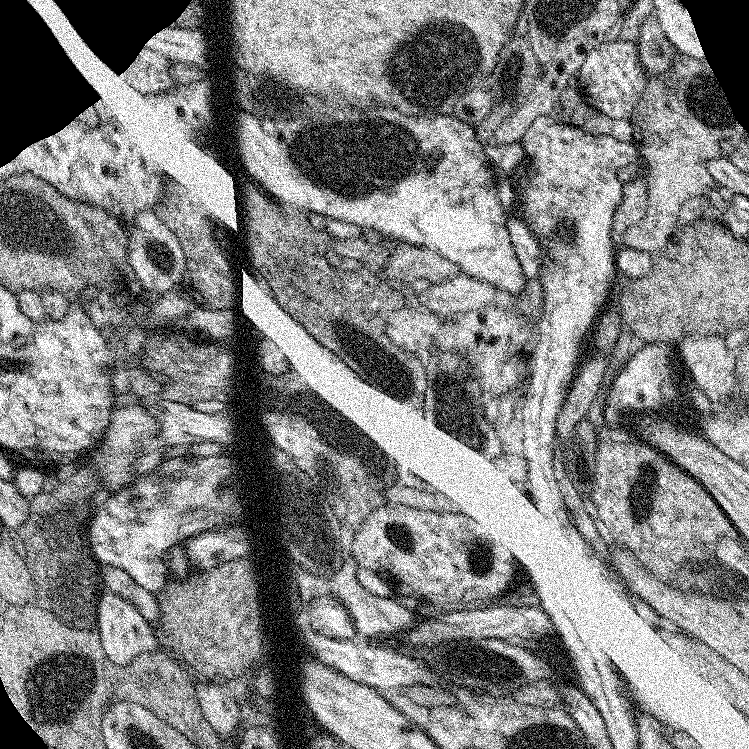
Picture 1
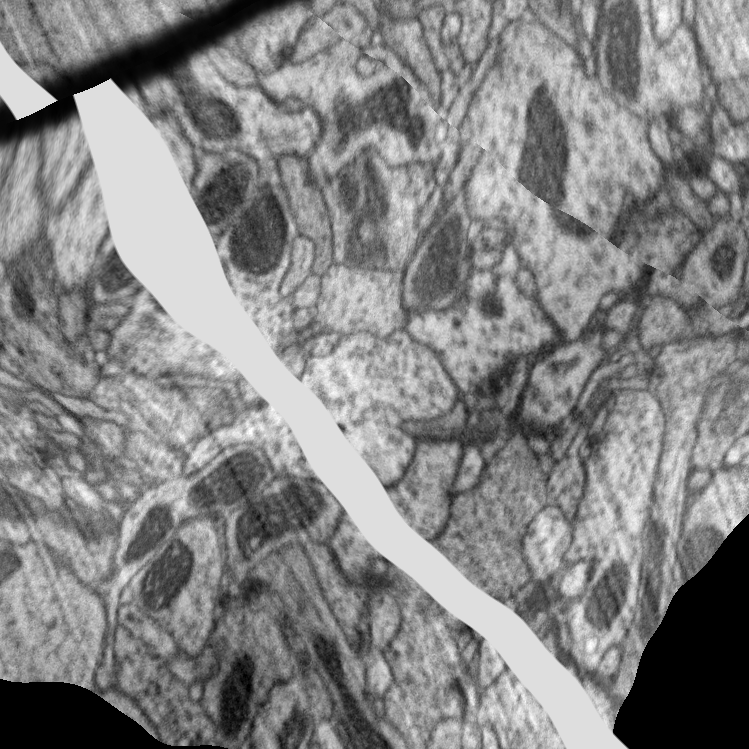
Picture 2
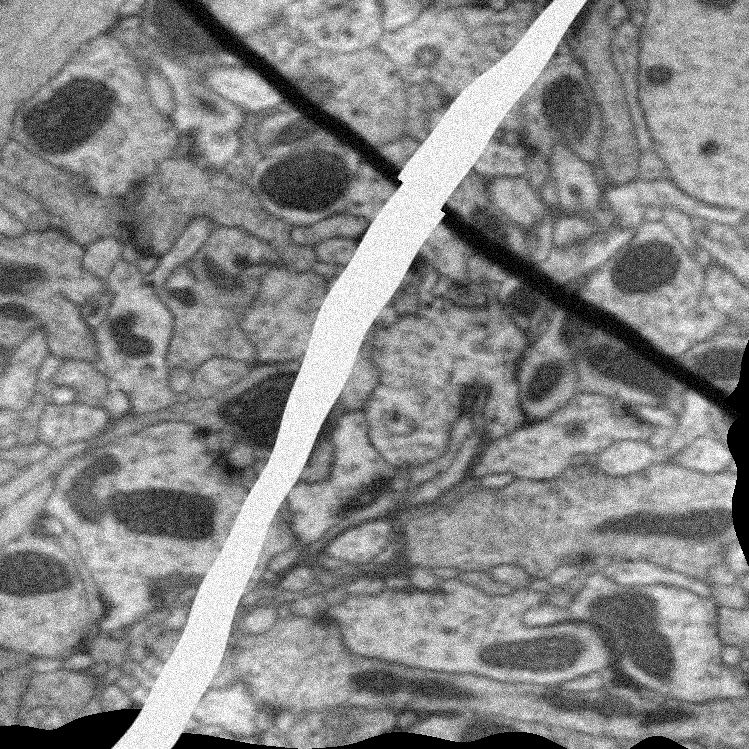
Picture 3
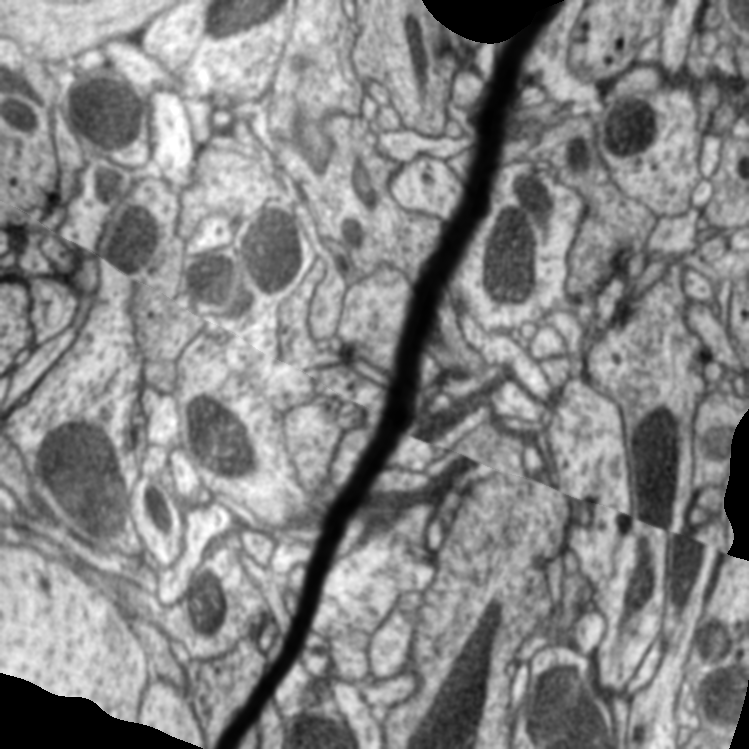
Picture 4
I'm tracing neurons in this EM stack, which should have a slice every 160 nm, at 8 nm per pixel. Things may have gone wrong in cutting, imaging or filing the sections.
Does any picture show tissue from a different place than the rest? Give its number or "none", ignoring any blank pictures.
none

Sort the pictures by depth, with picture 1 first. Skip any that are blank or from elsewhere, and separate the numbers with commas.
1, 2, 3, 4

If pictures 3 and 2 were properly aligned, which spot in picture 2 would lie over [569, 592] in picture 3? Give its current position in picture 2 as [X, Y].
[548, 592]

